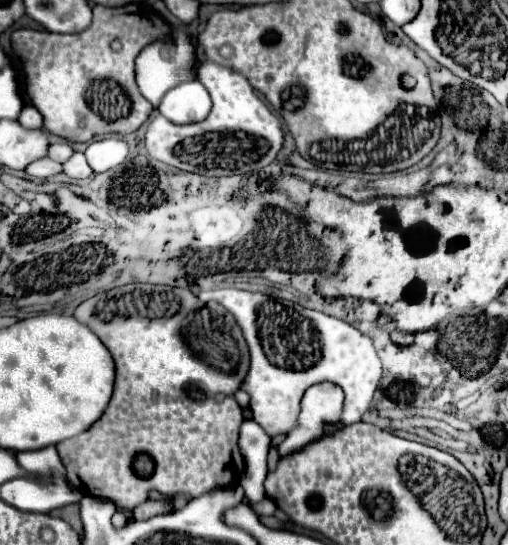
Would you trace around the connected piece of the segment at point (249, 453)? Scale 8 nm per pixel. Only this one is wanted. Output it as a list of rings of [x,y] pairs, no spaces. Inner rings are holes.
[[[244,421],[240,427],[240,453],[245,468],[240,485],[246,491],[248,501],[264,499],[264,479],[266,479],[266,457],[270,449],[270,437],[260,429],[256,421]]]

